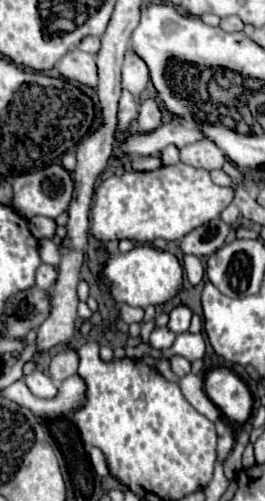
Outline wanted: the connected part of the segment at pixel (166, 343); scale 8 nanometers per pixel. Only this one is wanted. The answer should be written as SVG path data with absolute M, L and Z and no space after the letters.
M166 326L164 328L156 328L152 334L150 334L150 344L156 348L156 350L164 350L164 348L170 348L172 342L174 342L176 334L170 332Z

